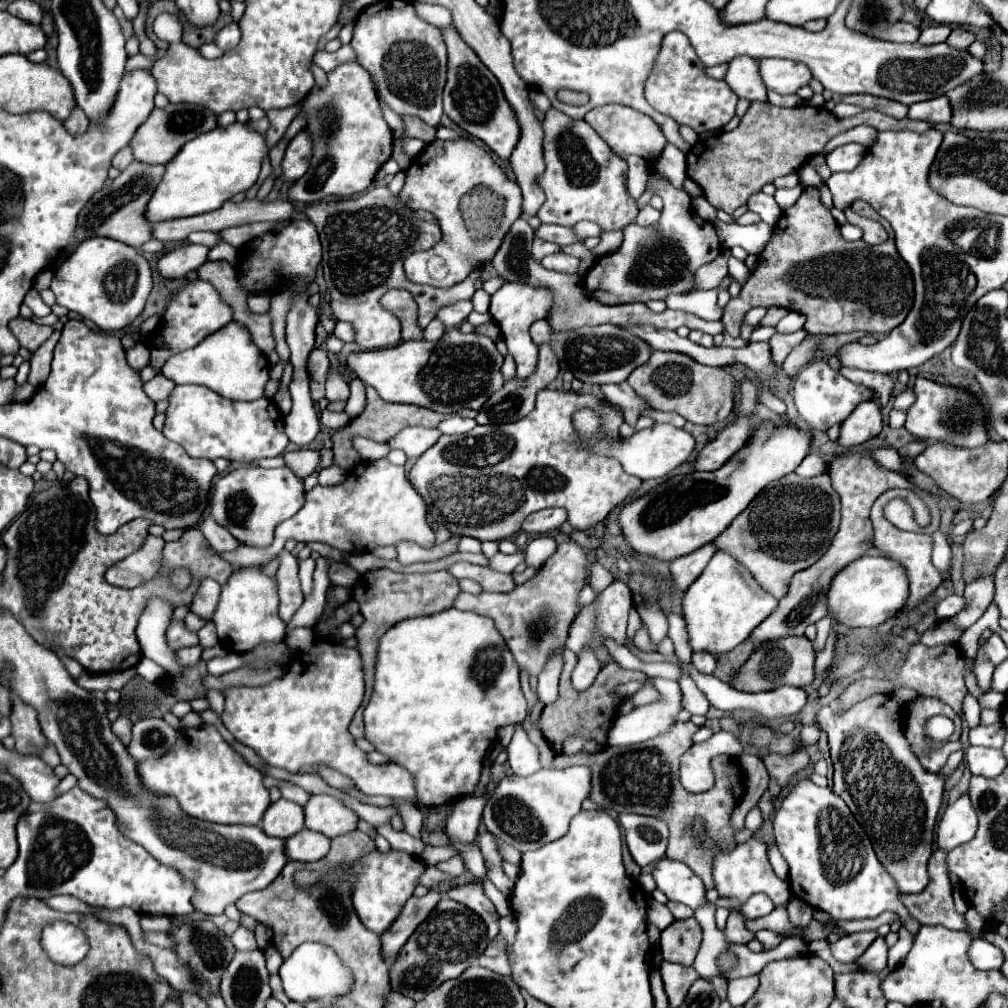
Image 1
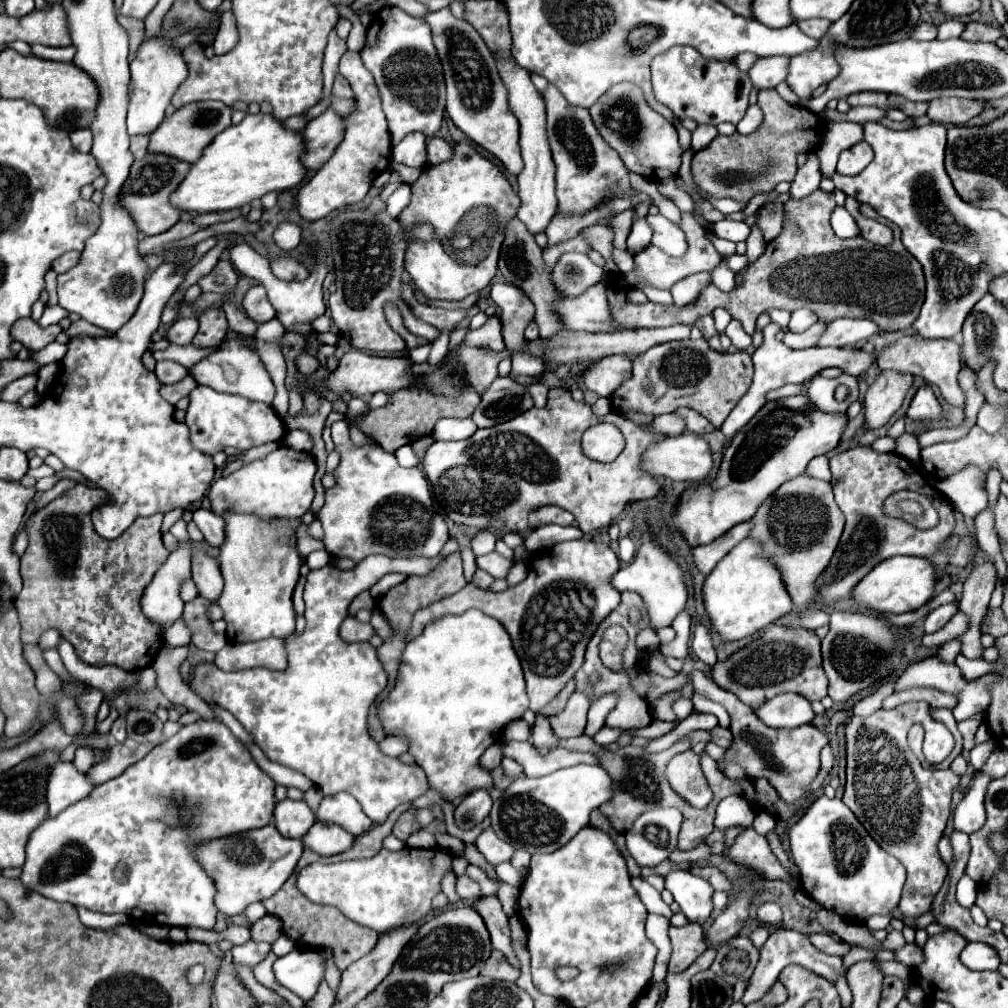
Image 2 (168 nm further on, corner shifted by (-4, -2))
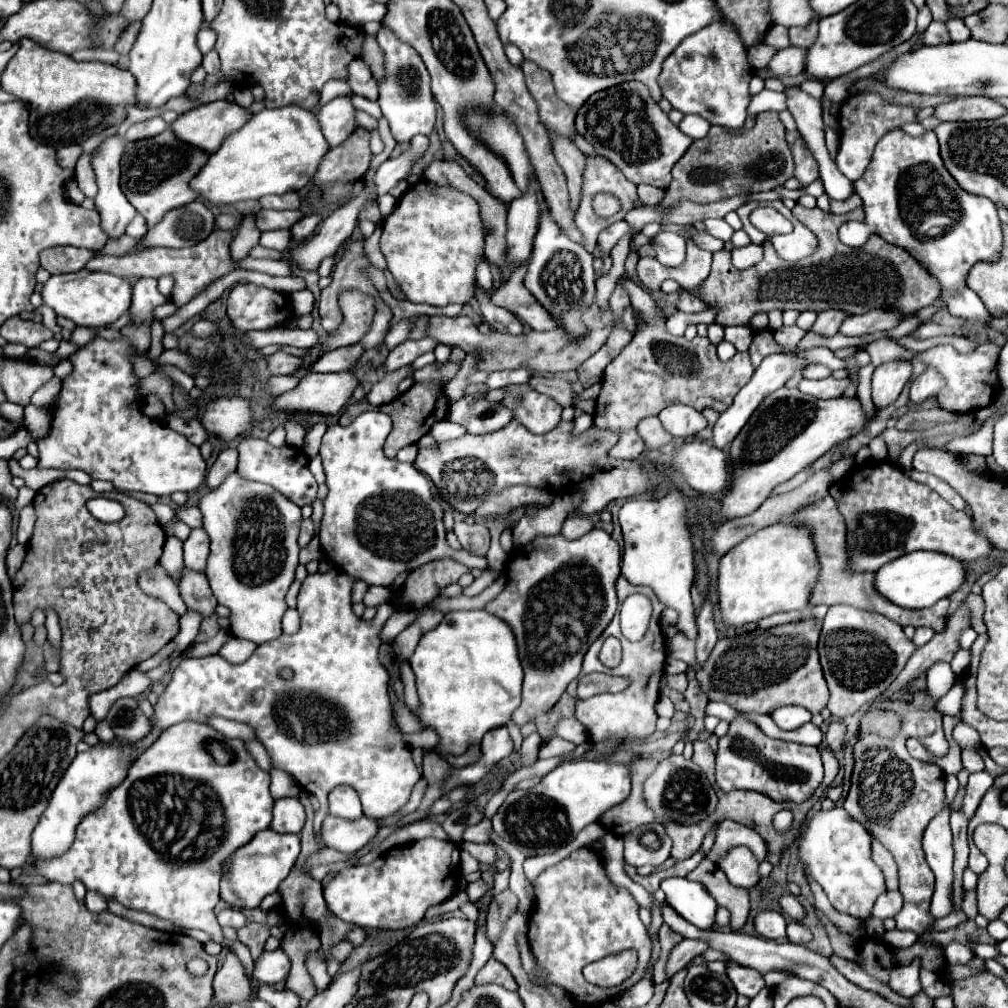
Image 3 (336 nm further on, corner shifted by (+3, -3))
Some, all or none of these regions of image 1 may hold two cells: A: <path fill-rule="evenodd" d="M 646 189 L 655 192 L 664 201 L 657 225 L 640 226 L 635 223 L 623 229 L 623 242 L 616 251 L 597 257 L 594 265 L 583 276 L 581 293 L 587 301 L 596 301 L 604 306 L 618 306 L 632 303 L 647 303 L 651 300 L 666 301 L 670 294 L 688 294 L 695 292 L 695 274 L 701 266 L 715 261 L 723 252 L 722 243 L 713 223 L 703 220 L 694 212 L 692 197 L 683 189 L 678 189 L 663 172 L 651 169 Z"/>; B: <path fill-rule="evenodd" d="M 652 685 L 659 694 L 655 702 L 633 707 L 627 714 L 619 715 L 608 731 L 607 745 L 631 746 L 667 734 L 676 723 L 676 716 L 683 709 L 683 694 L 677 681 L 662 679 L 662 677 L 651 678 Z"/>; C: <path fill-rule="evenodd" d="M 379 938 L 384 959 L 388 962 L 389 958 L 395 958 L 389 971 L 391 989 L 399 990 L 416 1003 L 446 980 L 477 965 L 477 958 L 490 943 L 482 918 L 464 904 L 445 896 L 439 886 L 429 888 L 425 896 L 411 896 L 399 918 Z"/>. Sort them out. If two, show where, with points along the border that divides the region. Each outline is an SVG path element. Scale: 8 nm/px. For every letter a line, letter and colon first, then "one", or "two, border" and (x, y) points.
A: one
B: one
C: two, border (442, 893), (428, 915), (408, 936), (396, 957)

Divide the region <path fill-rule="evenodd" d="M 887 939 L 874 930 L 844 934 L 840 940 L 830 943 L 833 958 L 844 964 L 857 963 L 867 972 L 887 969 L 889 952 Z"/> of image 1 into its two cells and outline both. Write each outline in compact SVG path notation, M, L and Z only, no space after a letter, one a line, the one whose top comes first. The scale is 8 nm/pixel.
M874 930L859 931L854 934L844 934L840 940L830 943L830 950L833 958L844 964L857 963L857 960L864 954L864 951L870 947L872 941L878 936Z
M877 936L857 960L857 964L864 967L867 972L884 971L887 969L889 947L886 938Z

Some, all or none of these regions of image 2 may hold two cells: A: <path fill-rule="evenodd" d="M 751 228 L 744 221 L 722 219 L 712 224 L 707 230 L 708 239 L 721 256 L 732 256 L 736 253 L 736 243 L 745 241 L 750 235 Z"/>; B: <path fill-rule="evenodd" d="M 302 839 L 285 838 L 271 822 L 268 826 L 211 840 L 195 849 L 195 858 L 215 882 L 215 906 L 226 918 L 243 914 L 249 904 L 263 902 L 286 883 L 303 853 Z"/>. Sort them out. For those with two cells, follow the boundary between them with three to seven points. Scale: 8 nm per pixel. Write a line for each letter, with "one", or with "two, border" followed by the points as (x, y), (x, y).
A: two, border (711, 229), (718, 237), (735, 243)
B: one

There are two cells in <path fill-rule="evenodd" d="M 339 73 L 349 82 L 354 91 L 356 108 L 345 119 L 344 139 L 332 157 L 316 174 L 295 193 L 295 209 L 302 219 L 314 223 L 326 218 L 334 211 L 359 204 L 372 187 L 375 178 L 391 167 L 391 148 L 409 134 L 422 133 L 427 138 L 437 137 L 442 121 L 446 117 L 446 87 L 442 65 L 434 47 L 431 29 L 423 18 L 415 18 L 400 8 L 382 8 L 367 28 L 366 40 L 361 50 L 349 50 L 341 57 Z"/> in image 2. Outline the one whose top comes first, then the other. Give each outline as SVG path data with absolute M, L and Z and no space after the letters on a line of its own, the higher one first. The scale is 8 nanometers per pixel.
M397 7L382 8L367 28L364 47L359 54L380 92L391 144L398 144L416 132L427 138L437 137L446 117L446 87L442 65L427 22Z
M349 50L341 57L339 73L354 91L356 108L345 119L344 139L332 157L295 193L295 209L302 219L314 223L334 211L359 204L372 187L375 178L391 167L391 139L381 105L381 95L370 71L365 68L359 50Z

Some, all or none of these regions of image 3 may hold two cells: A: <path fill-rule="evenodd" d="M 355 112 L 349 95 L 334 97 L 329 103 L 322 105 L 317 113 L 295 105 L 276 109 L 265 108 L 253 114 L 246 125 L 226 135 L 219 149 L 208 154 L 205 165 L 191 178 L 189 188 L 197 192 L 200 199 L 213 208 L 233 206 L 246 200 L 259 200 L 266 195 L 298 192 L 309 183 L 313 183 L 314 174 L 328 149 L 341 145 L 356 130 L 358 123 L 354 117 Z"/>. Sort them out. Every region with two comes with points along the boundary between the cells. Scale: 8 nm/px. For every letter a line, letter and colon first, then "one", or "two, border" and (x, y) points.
A: two, border (316, 113), (317, 122), (329, 148)

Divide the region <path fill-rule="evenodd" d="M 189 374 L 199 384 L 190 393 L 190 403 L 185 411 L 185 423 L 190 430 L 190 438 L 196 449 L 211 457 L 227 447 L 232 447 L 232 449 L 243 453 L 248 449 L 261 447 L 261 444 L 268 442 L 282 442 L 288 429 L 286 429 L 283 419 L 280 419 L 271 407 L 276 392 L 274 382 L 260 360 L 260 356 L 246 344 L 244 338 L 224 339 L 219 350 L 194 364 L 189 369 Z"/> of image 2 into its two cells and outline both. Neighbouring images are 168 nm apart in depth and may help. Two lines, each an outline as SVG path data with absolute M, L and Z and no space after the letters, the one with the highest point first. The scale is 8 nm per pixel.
M244 338L224 339L219 350L194 364L189 369L189 374L199 385L208 386L226 394L240 395L247 400L263 404L271 405L276 392L274 382L260 360L260 356L246 344Z
M198 385L190 393L189 401L185 411L185 423L190 430L192 444L210 457L227 447L243 453L268 442L282 442L288 431L285 422L271 405L247 400L240 395L226 394L208 386Z

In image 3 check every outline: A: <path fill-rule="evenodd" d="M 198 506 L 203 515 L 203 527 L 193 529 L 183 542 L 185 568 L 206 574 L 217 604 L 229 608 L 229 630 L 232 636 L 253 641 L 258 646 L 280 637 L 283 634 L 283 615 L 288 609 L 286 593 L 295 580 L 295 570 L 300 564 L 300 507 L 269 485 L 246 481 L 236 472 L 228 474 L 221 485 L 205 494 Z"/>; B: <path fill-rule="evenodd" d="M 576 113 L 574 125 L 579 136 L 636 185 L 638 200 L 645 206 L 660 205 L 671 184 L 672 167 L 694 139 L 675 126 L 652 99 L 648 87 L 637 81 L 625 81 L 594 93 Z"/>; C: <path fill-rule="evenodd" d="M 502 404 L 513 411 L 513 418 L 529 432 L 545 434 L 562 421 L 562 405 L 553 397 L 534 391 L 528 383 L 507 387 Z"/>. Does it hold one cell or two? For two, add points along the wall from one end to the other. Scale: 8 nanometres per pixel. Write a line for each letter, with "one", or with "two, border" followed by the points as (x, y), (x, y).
A: two, border (201, 528), (209, 539), (209, 553), (204, 569), (205, 572)
B: two, border (636, 186), (639, 183), (646, 183), (665, 190)
C: one

